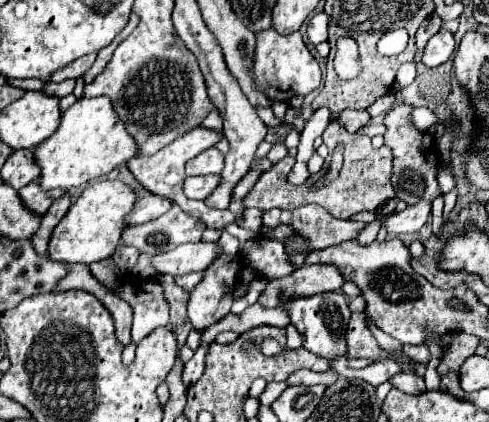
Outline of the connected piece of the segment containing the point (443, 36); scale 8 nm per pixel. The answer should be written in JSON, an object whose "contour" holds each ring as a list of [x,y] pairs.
{"contour":[[[440,31],[438,33],[438,41],[428,41],[422,53],[420,63],[424,63],[426,67],[438,67],[442,63],[446,63],[450,59],[450,55],[454,53],[454,37],[448,31]]]}

